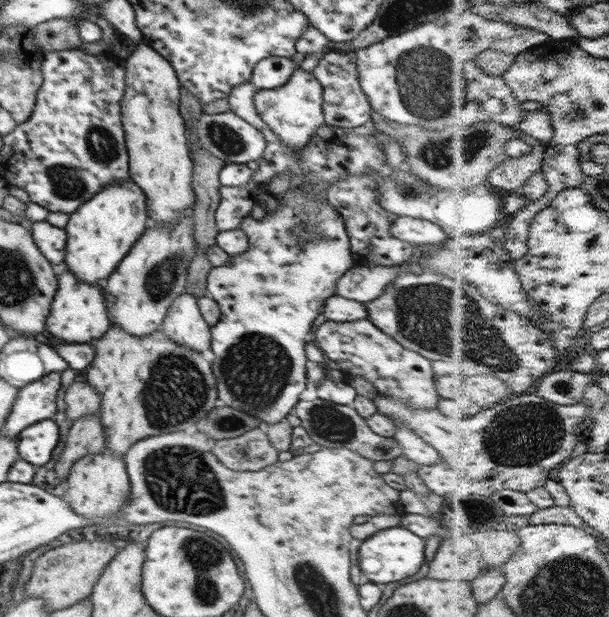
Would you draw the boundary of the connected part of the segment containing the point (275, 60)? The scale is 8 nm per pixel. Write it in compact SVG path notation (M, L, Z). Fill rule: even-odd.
M270 56L254 66L250 82L255 90L270 90L288 82L298 66L288 57Z

